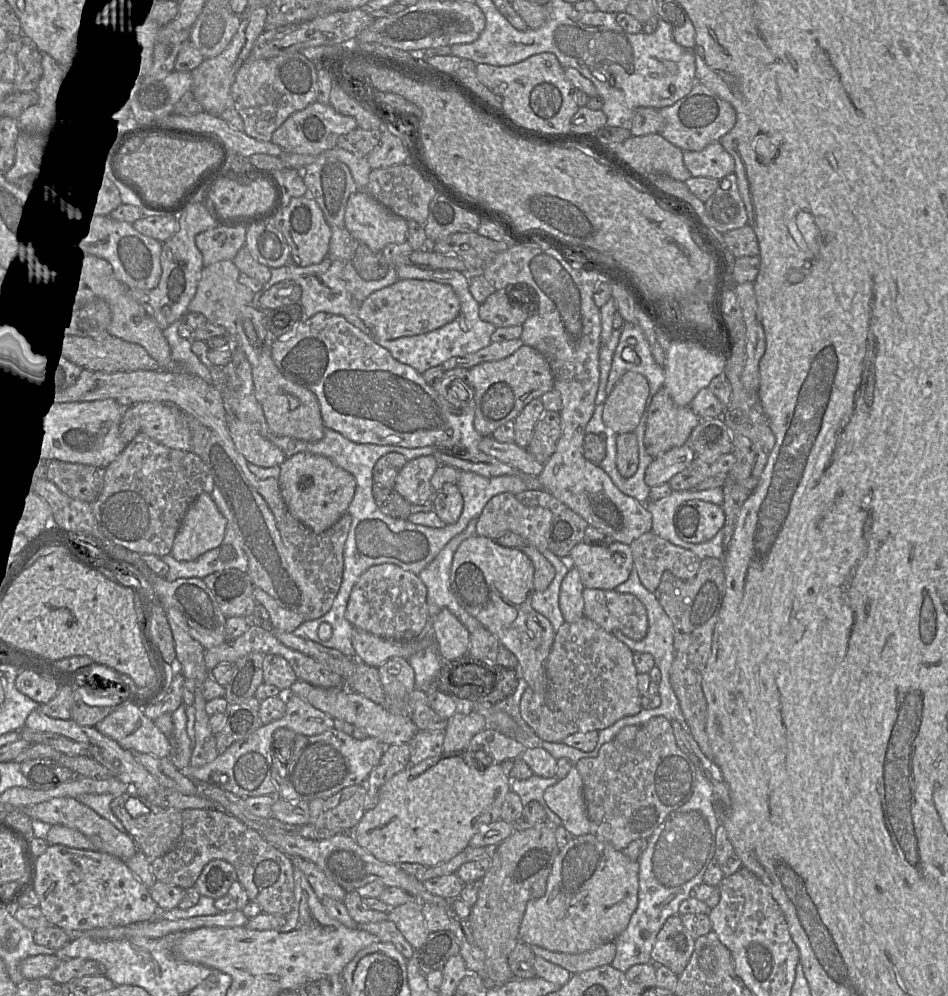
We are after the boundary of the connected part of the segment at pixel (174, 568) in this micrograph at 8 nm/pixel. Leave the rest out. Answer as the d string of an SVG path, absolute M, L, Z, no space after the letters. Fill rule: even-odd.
M214 486L211 496L227 521L223 541L217 548L202 554L194 561L177 561L171 554L159 557L169 567L165 577L168 582L182 578L203 579L212 573L225 569L237 569L247 573L247 556L238 541L234 530L232 514L218 487Z

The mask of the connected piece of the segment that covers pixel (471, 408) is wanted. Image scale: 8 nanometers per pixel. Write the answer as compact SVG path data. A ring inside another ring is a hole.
M320 312L308 320L301 320L285 338L276 339L272 344L272 359L281 372L288 380L303 386L310 390L319 402L321 417L325 429L331 429L340 433L345 438L359 444L376 444L376 445L392 445L404 448L420 448L425 446L439 446L444 451L441 452L477 452L479 442L483 438L474 427L475 407L474 391L469 391L470 400L468 407L458 409L454 404L448 401L445 405L439 398L435 389L428 385L414 368L409 365L397 361L391 353L377 344L370 336L359 330L357 327L350 324L344 317L333 315L330 313Z

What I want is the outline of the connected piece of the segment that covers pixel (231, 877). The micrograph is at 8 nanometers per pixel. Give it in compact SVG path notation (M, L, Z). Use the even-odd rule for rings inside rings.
M215 859L203 868L194 887L201 896L215 900L227 895L231 884L236 880L235 868L225 860Z

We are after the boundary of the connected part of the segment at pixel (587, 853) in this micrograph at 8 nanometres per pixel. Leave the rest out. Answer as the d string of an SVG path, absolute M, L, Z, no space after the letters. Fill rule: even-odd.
M591 833L570 840L557 854L544 896L528 901L519 929L519 941L552 952L581 954L615 941L625 930L638 904L638 861L633 861Z

